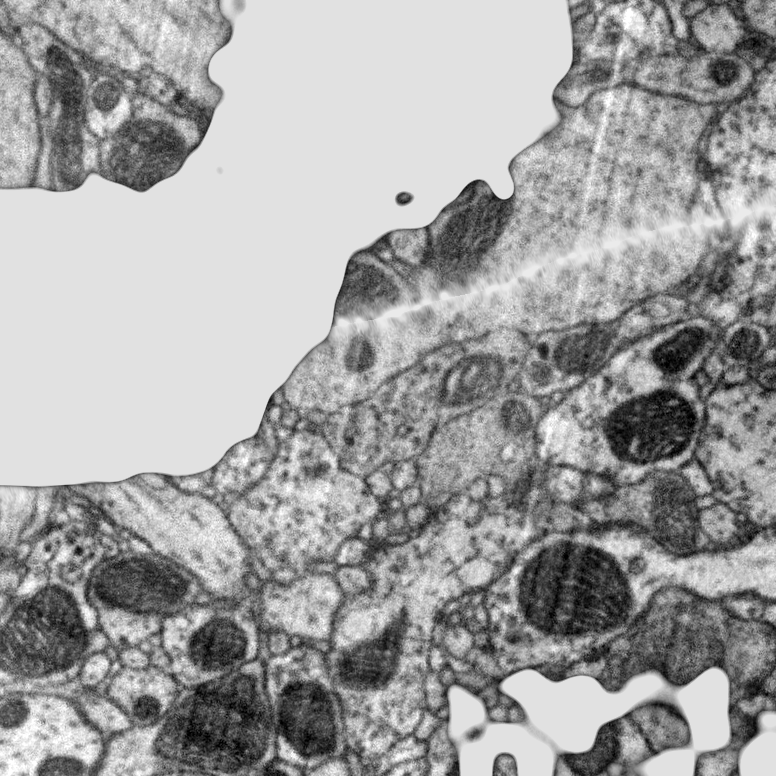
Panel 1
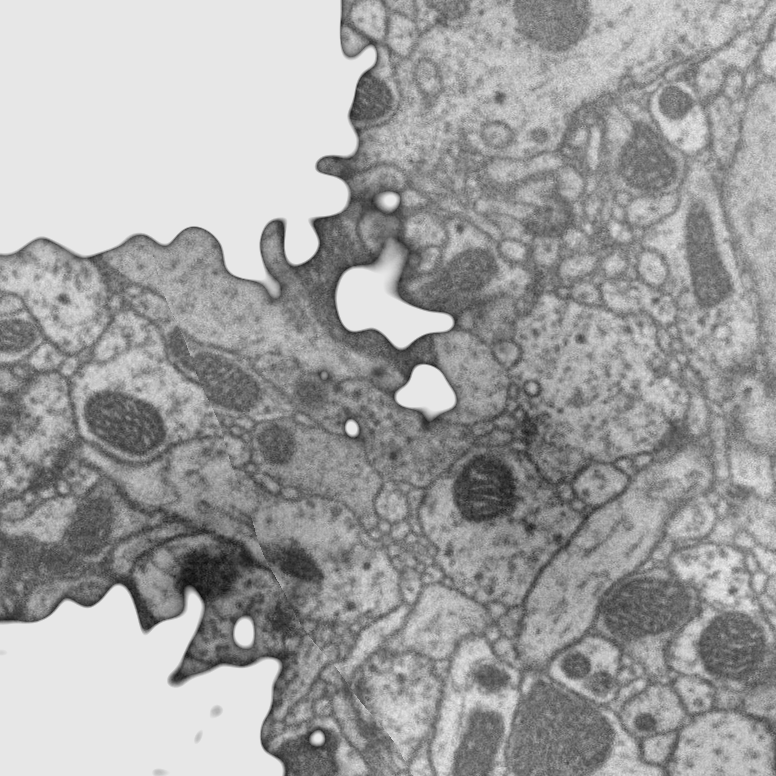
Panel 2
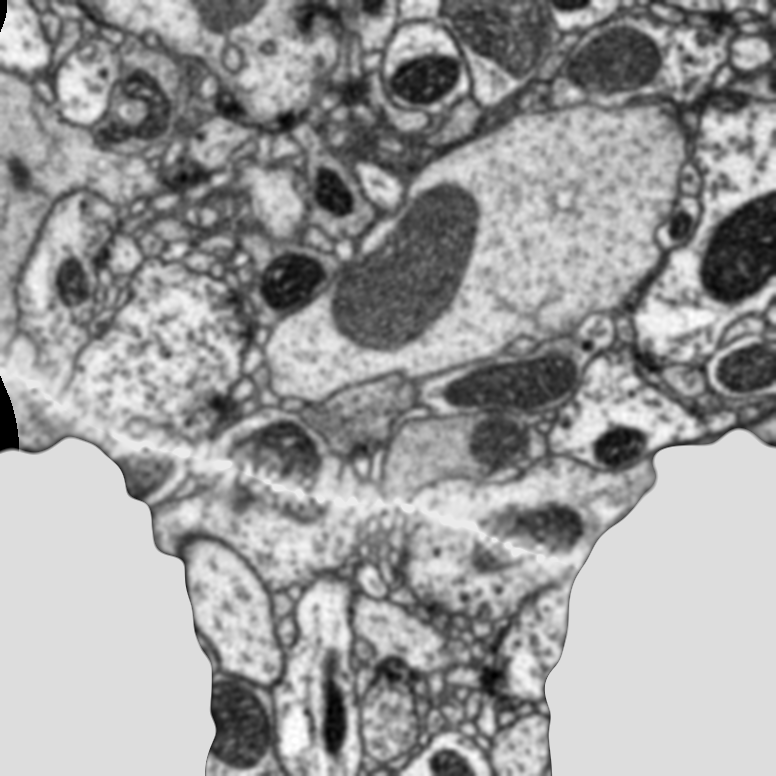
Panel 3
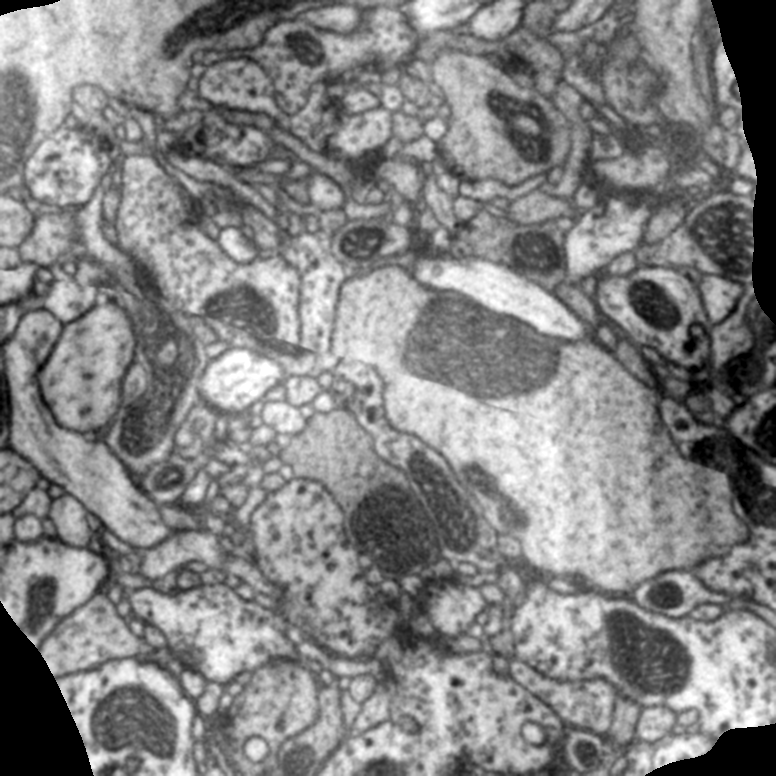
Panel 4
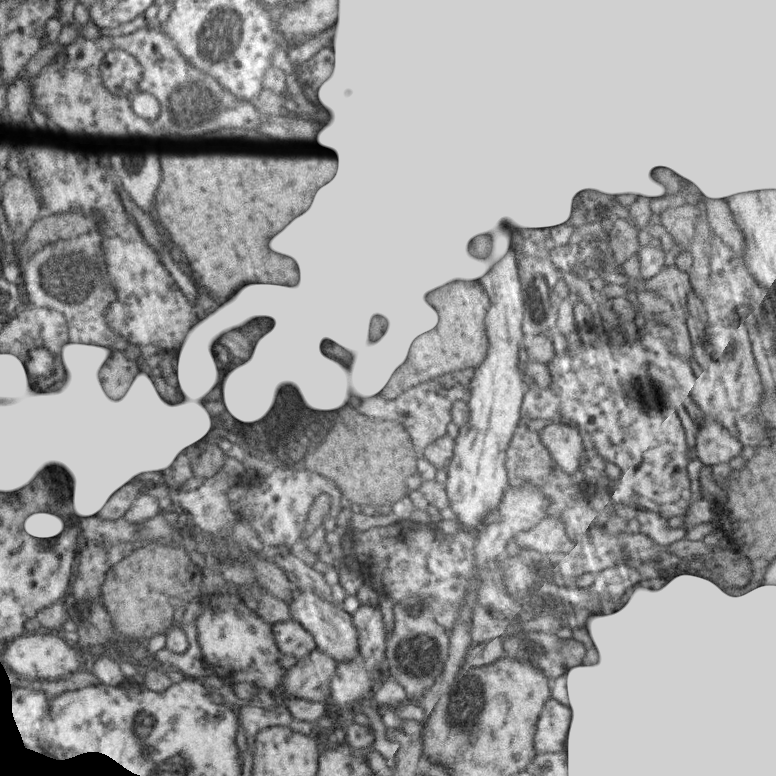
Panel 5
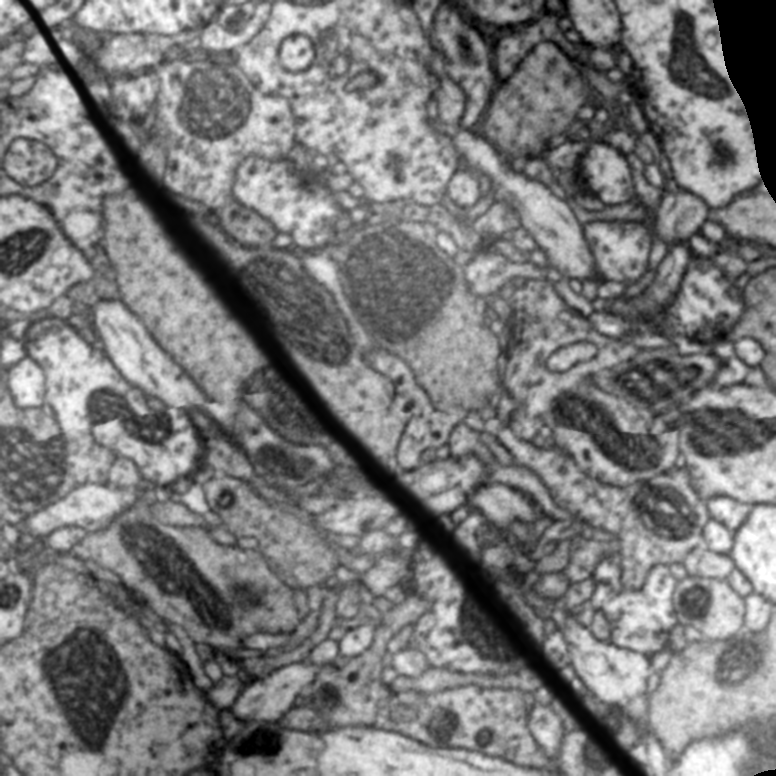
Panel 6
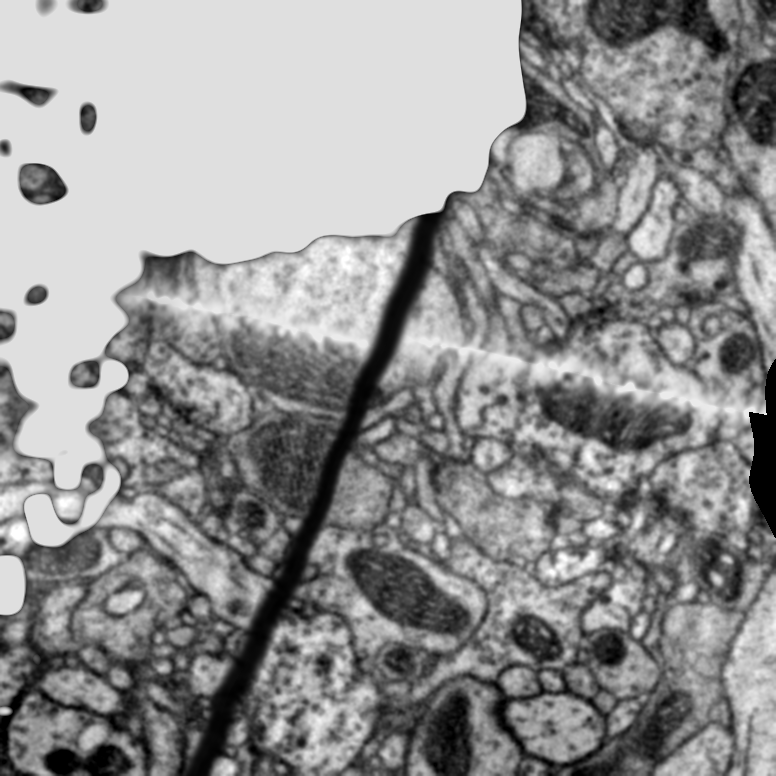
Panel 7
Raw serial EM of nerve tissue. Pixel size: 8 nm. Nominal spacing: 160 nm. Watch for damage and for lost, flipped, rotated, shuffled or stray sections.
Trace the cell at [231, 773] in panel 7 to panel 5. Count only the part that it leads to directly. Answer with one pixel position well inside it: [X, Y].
[194, 768]

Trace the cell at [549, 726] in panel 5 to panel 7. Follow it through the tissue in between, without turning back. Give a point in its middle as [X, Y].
[518, 683]

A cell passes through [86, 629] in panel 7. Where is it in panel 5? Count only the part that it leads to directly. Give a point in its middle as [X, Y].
[142, 593]

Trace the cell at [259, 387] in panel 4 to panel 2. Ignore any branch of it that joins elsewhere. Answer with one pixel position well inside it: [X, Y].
[468, 736]

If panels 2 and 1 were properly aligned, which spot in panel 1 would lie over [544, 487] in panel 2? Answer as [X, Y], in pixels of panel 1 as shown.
[247, 469]

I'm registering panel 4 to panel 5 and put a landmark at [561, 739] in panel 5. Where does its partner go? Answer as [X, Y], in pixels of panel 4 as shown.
[26, 328]

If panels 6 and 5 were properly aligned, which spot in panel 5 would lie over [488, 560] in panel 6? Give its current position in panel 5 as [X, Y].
[566, 457]

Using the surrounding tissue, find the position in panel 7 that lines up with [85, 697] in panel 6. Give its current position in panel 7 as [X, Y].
[629, 9]

